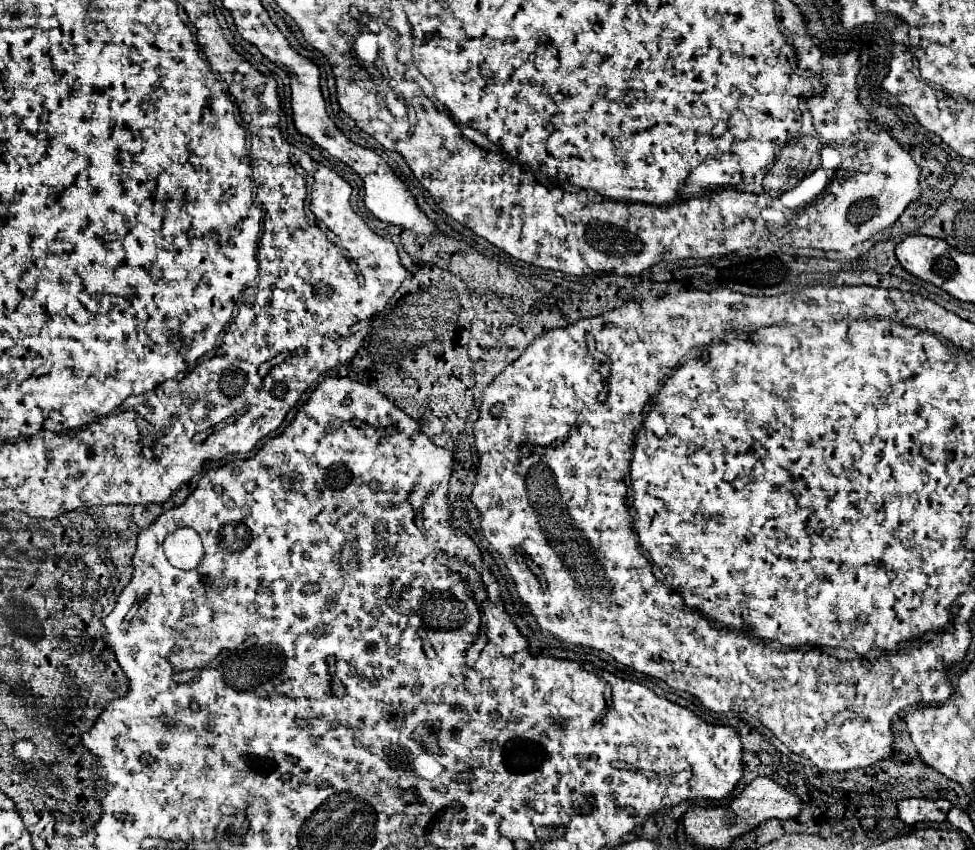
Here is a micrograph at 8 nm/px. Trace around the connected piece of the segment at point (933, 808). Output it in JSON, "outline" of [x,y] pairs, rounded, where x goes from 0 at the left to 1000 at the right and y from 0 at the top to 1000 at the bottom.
{"outline":[[[926,940],[920,942],[920,952],[922,952],[922,964],[936,971],[936,968],[947,968],[947,966],[955,966],[955,968],[965,968],[971,964],[971,956],[975,952],[975,945],[969,940]]]}

